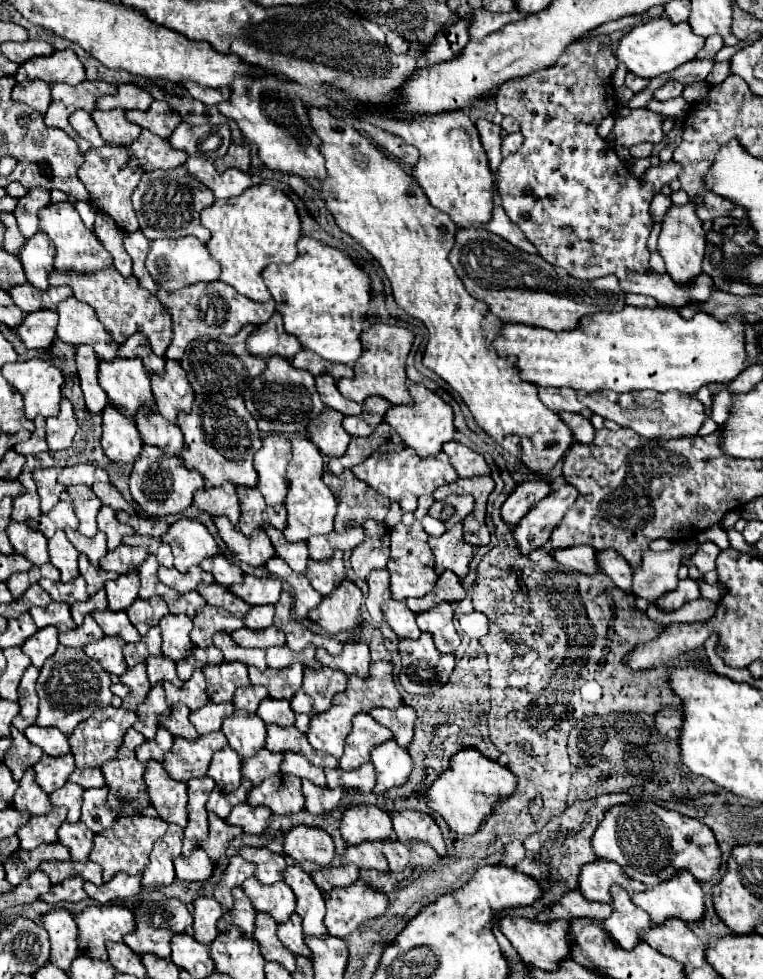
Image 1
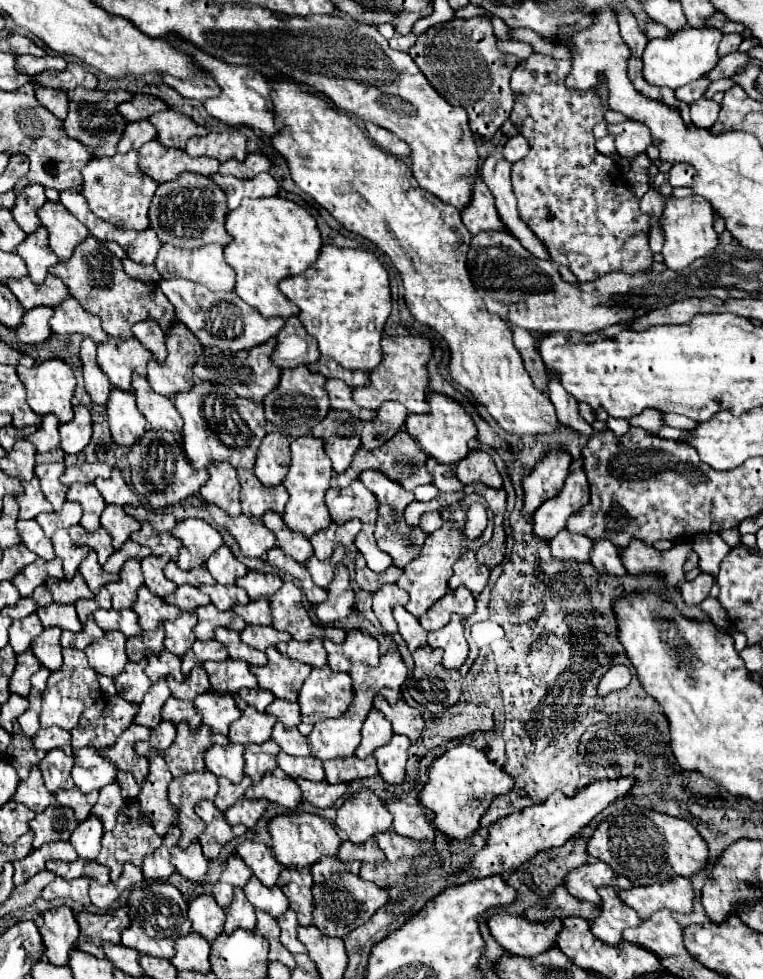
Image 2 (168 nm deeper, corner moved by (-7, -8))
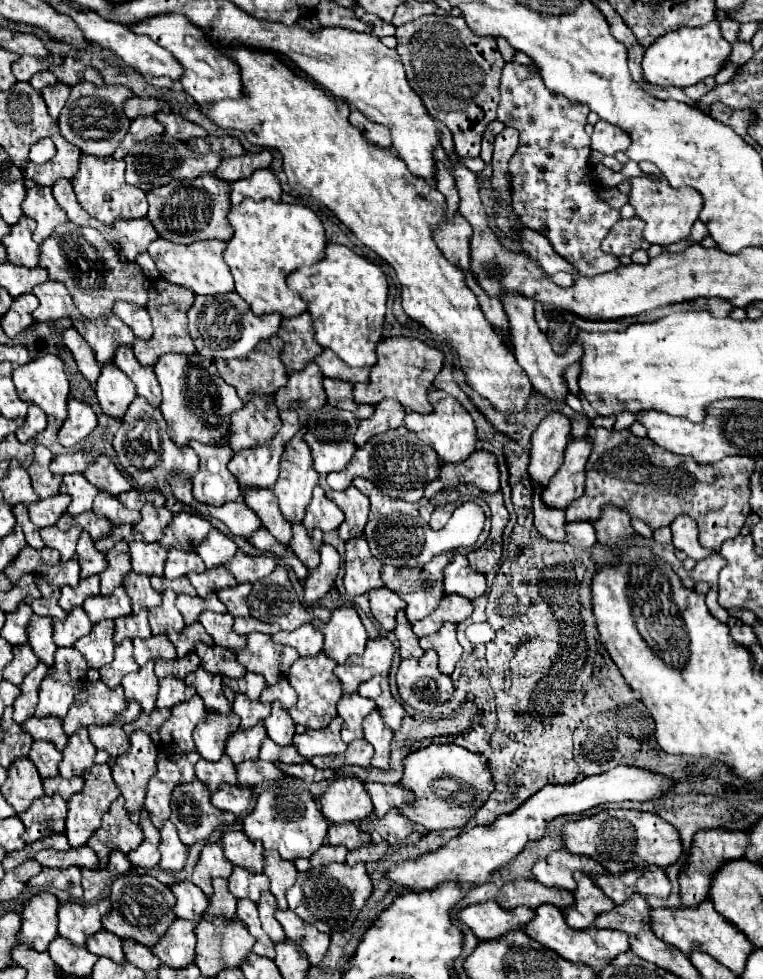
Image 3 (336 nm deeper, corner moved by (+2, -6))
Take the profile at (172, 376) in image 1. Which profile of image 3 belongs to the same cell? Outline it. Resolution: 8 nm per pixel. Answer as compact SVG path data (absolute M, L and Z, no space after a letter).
M158 278L152 286L150 286L150 292L148 292L148 306L146 310L150 312L150 318L152 318L152 326L154 326L154 336L150 340L140 340L136 338L134 344L132 344L132 350L136 354L136 358L140 360L140 364L156 364L156 360L164 354L164 352L178 352L178 354L188 354L188 352L194 352L194 344L192 344L192 338L188 334L188 324L186 324L186 314L188 310L192 308L194 304L194 292L184 288L184 286L178 286L178 284L172 284L164 278Z

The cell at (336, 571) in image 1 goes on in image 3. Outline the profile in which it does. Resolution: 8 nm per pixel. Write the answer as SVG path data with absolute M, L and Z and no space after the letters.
M292 524L292 540L290 548L296 552L296 556L312 570L316 562L320 562L320 544L322 544L322 532L314 530L312 536L304 530L302 524Z

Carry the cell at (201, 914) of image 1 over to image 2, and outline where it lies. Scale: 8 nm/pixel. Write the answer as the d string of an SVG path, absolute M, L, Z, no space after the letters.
M197 896L189 902L189 918L193 922L193 930L207 942L213 942L223 932L225 910L217 906L211 896Z

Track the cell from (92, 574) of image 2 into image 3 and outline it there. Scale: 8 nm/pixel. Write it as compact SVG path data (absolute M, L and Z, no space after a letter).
M82 530L80 538L78 538L76 554L78 554L78 560L80 560L80 568L82 568L80 578L104 572L106 556L94 548L94 540L92 540L92 536L86 530Z

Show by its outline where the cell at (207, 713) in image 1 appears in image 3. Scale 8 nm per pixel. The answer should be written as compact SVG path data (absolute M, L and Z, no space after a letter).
M198 668L196 672L190 672L184 680L186 684L192 684L196 692L202 696L206 708L222 712L222 714L232 714L228 700L222 694L222 678L220 674L210 674L204 668Z

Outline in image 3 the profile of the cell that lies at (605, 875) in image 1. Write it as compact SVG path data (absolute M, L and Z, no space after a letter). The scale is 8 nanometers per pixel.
M566 848L552 852L548 858L538 860L532 866L532 874L538 882L546 884L546 886L558 886L558 888L568 888L570 892L576 888L576 882L572 878L572 872L584 872L584 874L606 874L604 866L598 864L596 860L592 860L590 856L580 856L580 854L572 854Z

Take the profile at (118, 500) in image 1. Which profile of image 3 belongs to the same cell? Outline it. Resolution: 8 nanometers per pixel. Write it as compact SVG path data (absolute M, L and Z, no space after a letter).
M98 456L84 472L90 484L94 484L98 490L104 490L112 496L118 496L122 492L132 490L132 482L128 476L124 476L116 464L108 456Z

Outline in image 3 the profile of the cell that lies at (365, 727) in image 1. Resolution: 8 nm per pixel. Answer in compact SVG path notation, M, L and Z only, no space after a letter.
M356 692L350 696L342 696L338 704L338 716L344 720L342 724L342 740L350 744L356 738L362 738L362 720L376 708L374 700L360 698Z

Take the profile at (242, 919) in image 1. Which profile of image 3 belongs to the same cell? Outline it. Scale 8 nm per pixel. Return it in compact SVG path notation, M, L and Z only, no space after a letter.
M214 878L212 888L214 888L214 894L208 898L206 918L212 918L212 916L234 918L234 914L236 914L236 898L228 892L226 880L224 878Z

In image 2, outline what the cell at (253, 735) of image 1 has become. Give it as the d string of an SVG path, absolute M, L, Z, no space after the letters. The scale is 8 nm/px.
M247 706L237 722L229 728L229 742L233 744L263 744L271 738L271 730L275 726L275 718L271 714L261 714Z

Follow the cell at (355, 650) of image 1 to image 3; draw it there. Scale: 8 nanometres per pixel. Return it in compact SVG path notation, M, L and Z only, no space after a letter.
M336 608L328 622L314 620L312 626L324 634L324 652L328 652L338 664L350 656L364 654L368 634L354 608Z

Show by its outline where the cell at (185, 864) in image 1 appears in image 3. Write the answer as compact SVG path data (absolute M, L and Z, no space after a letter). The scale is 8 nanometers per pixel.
M166 822L162 826L160 834L162 834L162 842L160 842L162 860L160 860L160 868L164 868L164 870L180 870L180 868L184 868L186 850L188 848L180 842L176 826L172 822Z

